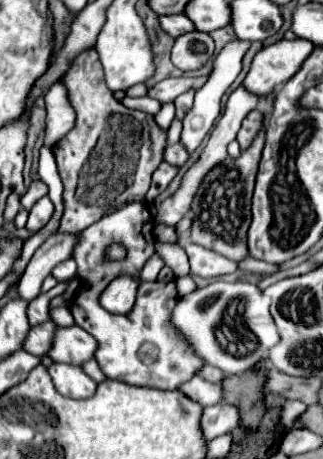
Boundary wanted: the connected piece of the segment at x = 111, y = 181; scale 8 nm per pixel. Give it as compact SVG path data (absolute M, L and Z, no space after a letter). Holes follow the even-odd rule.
M88 49L72 59L66 73L60 77L64 87L68 89L70 105L76 111L76 125L52 147L52 153L58 163L60 179L64 183L64 215L60 219L60 233L78 233L88 225L100 221L100 217L122 209L124 205L144 199L150 177L162 161L162 153L166 147L166 131L158 131L160 127L154 123L154 117L142 111L124 109L122 103L114 99L108 87L104 87L104 71L94 49ZM106 131L106 195L94 195L94 207L100 211L88 211L90 205L84 205L76 197L78 173L86 163L90 151L96 147L100 135ZM154 139L162 139L162 149L154 145ZM80 147L84 147L80 151ZM86 155L86 157L80 157ZM126 189L130 189L130 197L120 197Z

